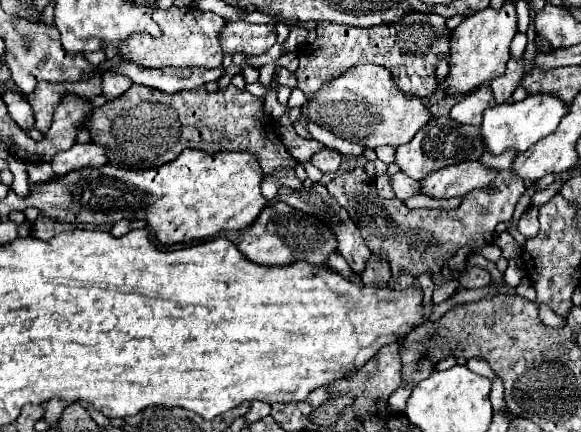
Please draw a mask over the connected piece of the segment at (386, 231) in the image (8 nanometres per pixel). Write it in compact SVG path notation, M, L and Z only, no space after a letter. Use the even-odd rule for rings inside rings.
M504 153L500 157L482 155L480 163L488 169L496 171L496 179L484 187L474 189L462 197L460 207L456 209L408 209L398 199L382 199L376 193L374 181L364 173L364 169L354 169L350 173L342 173L332 179L326 187L332 197L348 211L350 219L358 223L366 245L374 255L382 255L390 269L392 277L400 277L402 273L410 273L412 277L432 273L432 281L436 287L450 281L458 281L458 277L466 271L470 253L478 253L482 247L494 241L494 229L500 221L508 223L512 219L514 207L524 193L522 179L510 177L510 165L516 153Z

